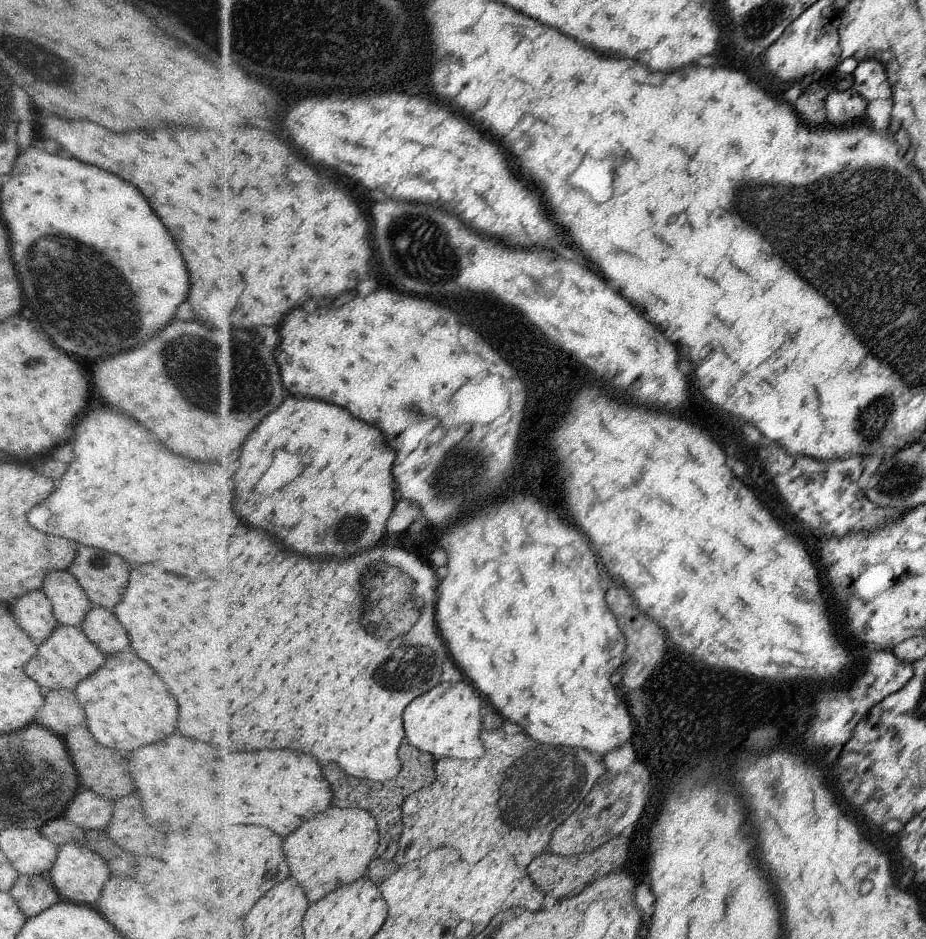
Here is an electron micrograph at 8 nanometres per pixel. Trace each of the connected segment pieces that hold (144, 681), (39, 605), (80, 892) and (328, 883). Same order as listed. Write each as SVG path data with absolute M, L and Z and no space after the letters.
M132 652L108 654L105 659L104 666L82 680L74 690L85 712L84 723L96 742L127 755L144 744L170 736L176 730L178 706L162 678Z
M42 589L17 597L9 606L16 624L39 647L59 625L52 602Z
M64 845L58 849L54 866L49 870L47 879L51 881L62 900L94 906L100 900L102 889L111 877L106 861L85 846Z
M334 808L306 822L296 834L286 838L285 850L292 876L306 888L311 904L368 876L372 860L380 848L380 830L376 818L362 808Z

